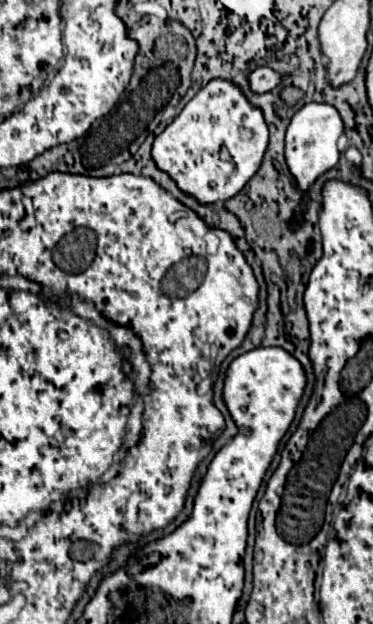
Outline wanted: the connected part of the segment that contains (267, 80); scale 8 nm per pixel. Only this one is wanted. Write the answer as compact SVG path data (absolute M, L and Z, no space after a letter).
M260 66L250 74L250 86L254 92L268 92L282 82L280 72L272 70L270 66Z

